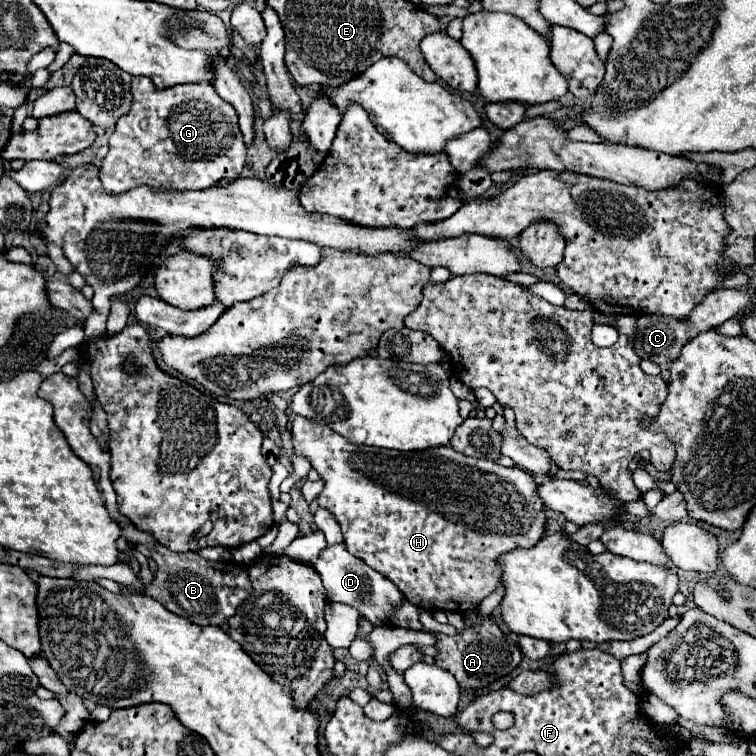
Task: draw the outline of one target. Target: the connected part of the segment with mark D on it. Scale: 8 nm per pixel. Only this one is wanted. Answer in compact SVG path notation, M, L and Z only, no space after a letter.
M331 545L331 547L323 549L313 567L321 575L323 587L327 589L327 595L331 601L339 601L339 603L355 607L361 615L365 615L375 625L385 625L387 617L403 601L401 591L393 583L389 583L389 579L385 579L381 573L375 573L361 559L353 557L345 549L345 545Z

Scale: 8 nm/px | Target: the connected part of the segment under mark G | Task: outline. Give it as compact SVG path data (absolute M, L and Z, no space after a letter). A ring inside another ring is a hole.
M133 77L131 93L131 111L117 121L115 133L109 139L109 153L99 169L99 179L107 193L123 193L139 185L175 191L209 189L221 181L233 181L241 175L247 147L239 131L237 111L217 95L211 83L189 83L157 89L149 77Z

